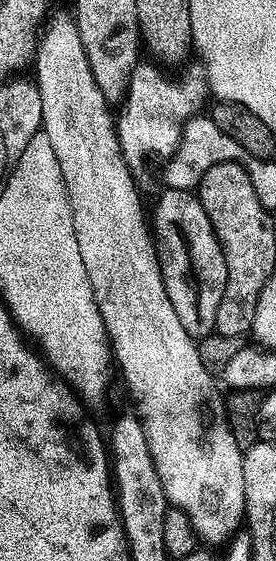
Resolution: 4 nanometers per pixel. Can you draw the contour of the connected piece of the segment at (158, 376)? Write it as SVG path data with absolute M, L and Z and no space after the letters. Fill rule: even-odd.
M58 19L47 33L45 30L39 44L37 67L36 93L42 102L42 130L48 141L52 141L52 153L56 153L60 165L72 209L76 245L80 245L80 257L106 326L106 338L112 344L113 362L117 370L118 367L122 370L122 379L138 406L136 415L142 421L156 473L164 485L167 500L188 515L199 540L206 545L225 544L243 526L246 513L243 448L239 447L236 437L232 437L224 395L218 392L215 376L204 369L197 342L184 330L184 325L180 325L180 317L176 317L176 309L172 309L172 301L168 301L152 227L147 212L146 215L142 212L142 199L130 172L133 170L118 140L115 116L96 85L96 77L92 77L77 23Z

